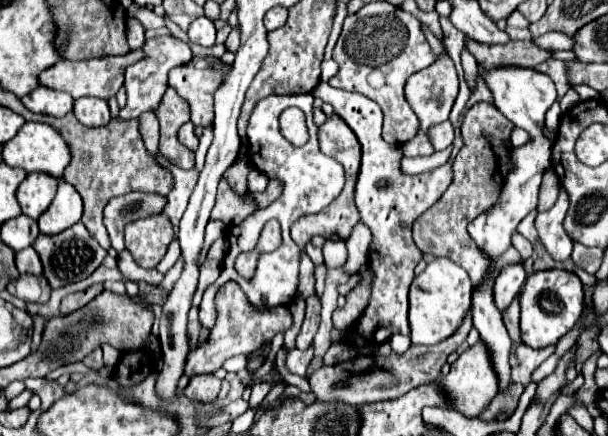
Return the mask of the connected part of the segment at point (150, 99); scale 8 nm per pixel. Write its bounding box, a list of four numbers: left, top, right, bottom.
[117,37,191,119]

